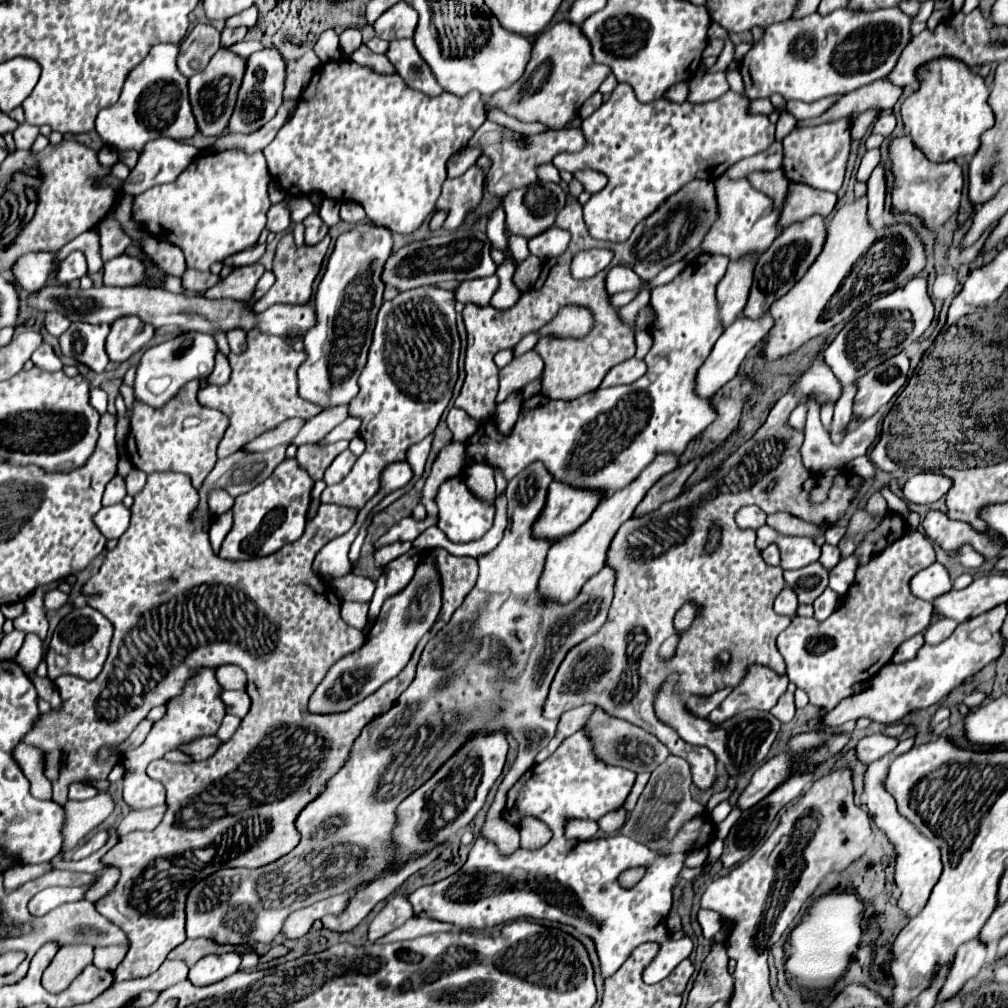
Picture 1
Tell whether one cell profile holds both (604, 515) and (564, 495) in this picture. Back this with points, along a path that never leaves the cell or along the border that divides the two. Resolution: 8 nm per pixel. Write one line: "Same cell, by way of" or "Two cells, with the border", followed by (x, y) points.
Two cells, with the border (554, 541), (568, 536), (574, 532), (574, 529), (584, 524), (591, 517), (595, 508), (602, 502), (602, 499), (605, 498)

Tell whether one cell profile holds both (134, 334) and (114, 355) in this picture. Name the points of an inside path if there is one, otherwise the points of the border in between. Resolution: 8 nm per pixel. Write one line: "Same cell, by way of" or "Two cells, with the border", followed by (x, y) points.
Same cell, by way of (127, 335)

